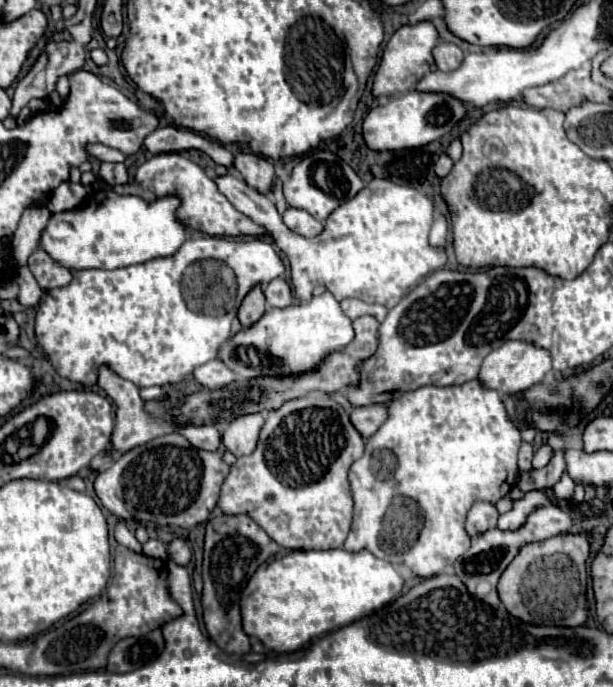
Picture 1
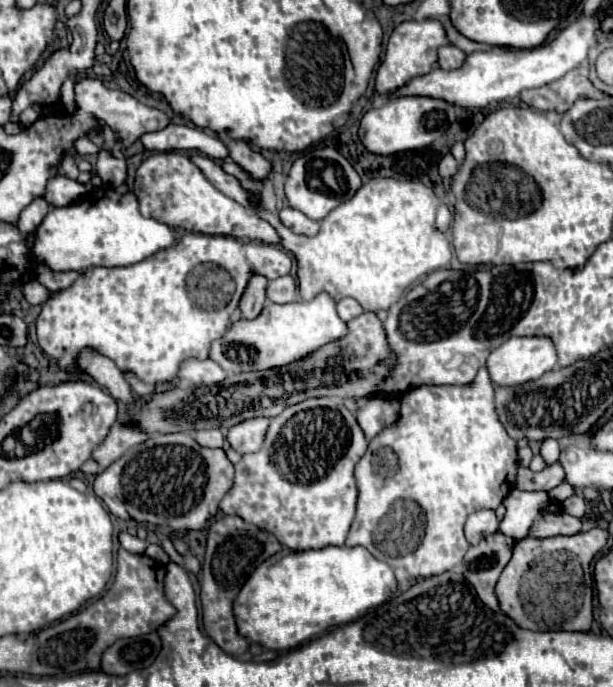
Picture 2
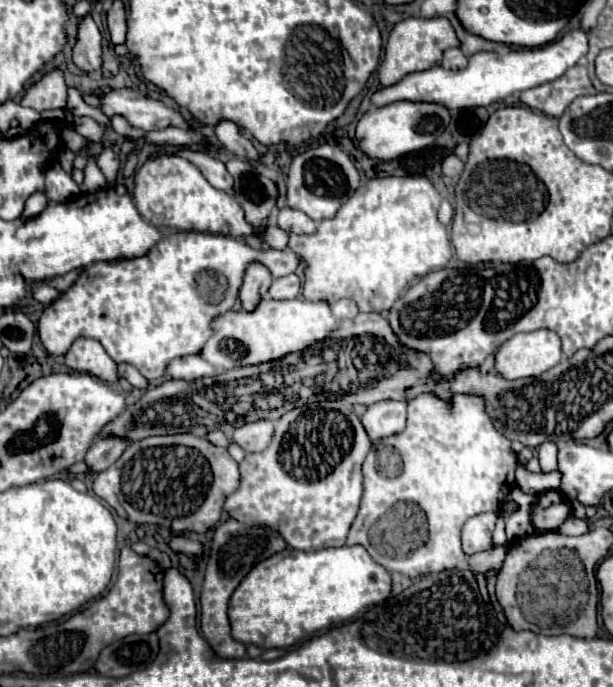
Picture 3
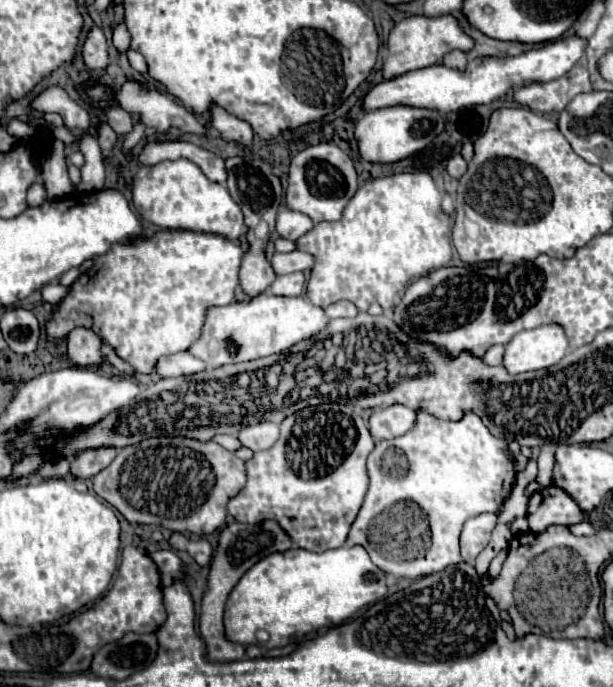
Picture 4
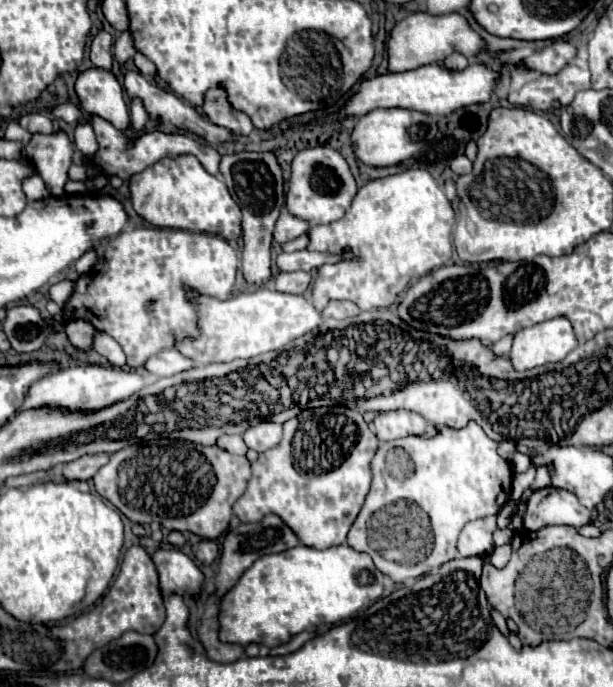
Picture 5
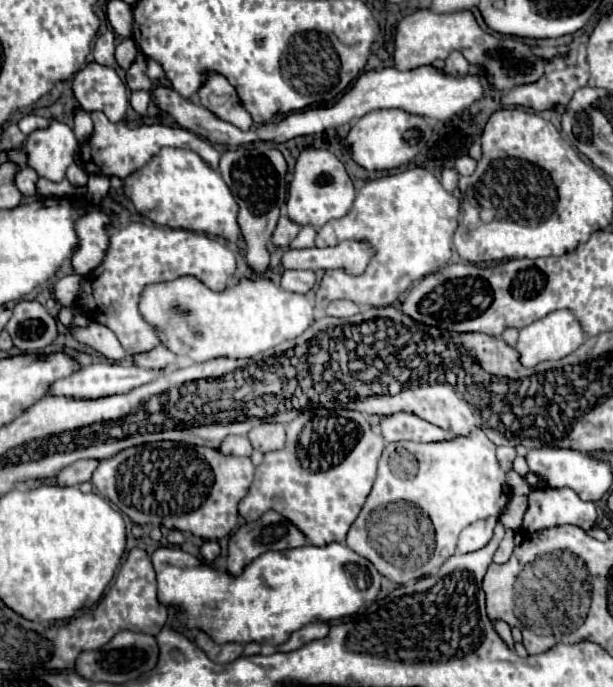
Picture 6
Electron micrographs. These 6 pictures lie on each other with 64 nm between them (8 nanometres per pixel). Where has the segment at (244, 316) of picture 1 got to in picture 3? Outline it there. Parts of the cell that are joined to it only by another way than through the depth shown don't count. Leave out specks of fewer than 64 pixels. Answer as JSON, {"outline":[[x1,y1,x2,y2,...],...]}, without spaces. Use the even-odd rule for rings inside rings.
{"outline":[[252,262,252,266,248,266,248,270,246,270,244,284,240,288,242,308,248,312,256,310,260,300,268,294,270,284,272,284,272,276,270,276,268,268,260,266,258,262]]}

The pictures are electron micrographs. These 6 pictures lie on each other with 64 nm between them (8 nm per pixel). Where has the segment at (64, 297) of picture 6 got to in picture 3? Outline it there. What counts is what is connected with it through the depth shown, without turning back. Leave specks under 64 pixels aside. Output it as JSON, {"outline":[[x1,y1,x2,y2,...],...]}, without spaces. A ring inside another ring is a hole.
{"outline":[[36,284,36,286,32,286,32,296,34,296,34,300,36,300,36,302,42,302,42,304,48,304,48,302,56,300,58,294,60,294,58,290,54,290,54,288,46,286,46,284]]}

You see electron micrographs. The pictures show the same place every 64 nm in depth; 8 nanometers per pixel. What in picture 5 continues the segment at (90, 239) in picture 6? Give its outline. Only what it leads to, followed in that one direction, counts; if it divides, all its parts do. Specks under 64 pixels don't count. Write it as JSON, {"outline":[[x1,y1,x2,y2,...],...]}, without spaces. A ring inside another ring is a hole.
{"outline":[[96,252,84,254,84,258,80,258,80,262,76,262,76,272,78,272,78,274,86,274,86,272,96,264,96,258,98,258]]}

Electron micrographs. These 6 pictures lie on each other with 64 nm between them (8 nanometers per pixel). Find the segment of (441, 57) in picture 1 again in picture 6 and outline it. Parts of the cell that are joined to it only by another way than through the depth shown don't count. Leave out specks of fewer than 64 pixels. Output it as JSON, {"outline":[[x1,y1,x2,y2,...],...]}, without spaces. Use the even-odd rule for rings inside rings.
{"outline":[[452,52,452,54,446,58,446,68,444,68,444,72,452,74,452,76,464,76,464,74,468,74,468,68,470,68,468,60,466,60,460,52]]}

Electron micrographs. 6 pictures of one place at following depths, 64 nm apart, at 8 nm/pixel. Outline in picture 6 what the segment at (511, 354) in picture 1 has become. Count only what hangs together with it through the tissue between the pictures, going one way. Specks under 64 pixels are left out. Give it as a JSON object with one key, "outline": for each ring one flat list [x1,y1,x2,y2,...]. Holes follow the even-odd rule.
{"outline":[[556,310,556,314,548,314,542,320,536,320,530,326,520,330,516,352,520,356,518,358,520,364,524,368,532,368,540,362,560,360,560,358,568,356,572,350,576,350,580,346,580,342,584,342,584,334,580,330,580,324,574,318,574,314,570,310]]}

